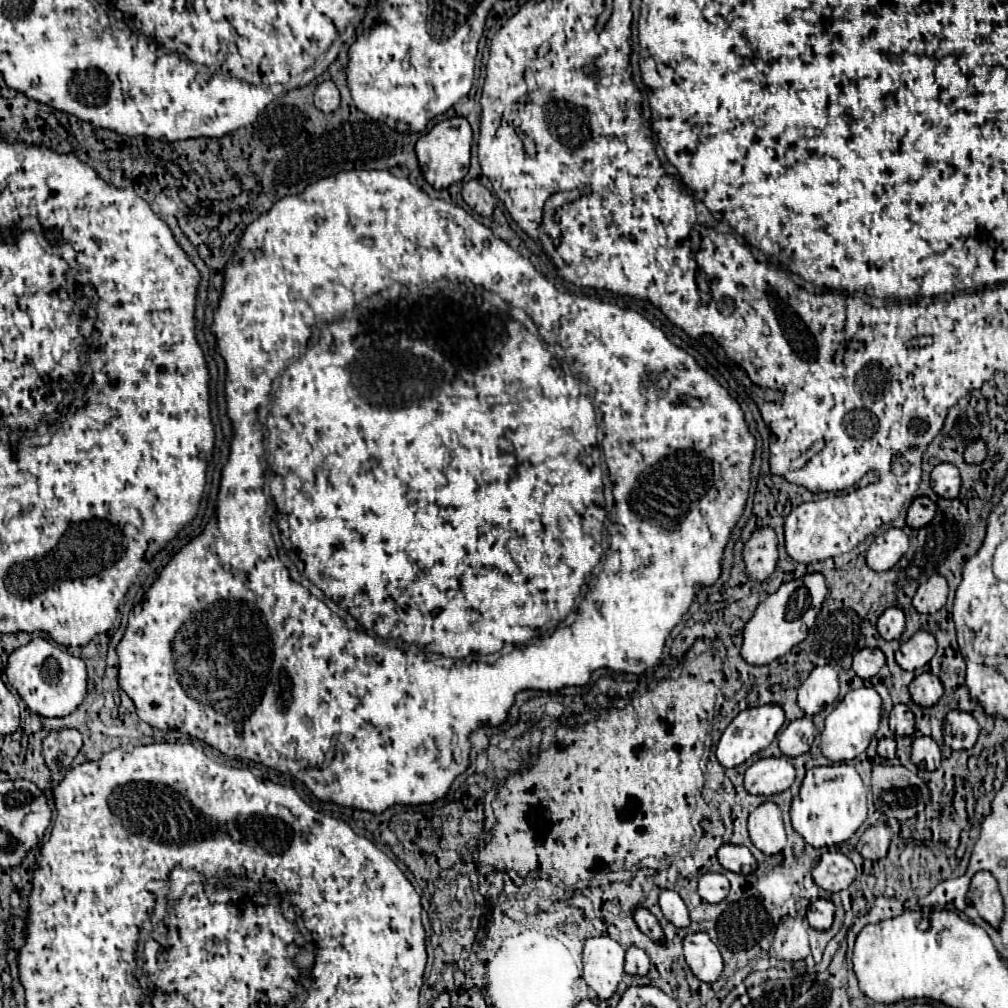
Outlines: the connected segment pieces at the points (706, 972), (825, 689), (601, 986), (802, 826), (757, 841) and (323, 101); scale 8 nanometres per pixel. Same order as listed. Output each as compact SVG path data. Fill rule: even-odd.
M689 933L683 939L683 951L687 965L701 981L717 981L723 971L723 959L717 945L709 939L707 933Z
M825 665L825 667L815 667L809 673L809 677L803 681L803 685L799 687L797 703L807 717L813 717L819 711L823 711L827 705L833 705L837 695L839 695L837 671Z
M591 937L583 947L583 977L599 999L609 999L623 977L625 949L611 937Z
M845 763L809 769L789 815L793 829L813 847L831 847L851 839L867 819L867 795L859 773Z
M767 801L759 805L751 815L749 815L749 837L751 843L765 855L775 855L781 853L787 845L785 839L785 829L783 829L783 819L781 819L781 809Z
M323 81L315 89L315 107L323 113L331 113L339 107L339 91L333 81Z

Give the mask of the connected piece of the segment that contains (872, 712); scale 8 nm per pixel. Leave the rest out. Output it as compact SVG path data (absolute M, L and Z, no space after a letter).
M861 687L849 691L843 701L833 709L833 713L825 719L825 729L821 733L821 751L829 761L851 761L861 755L867 747L871 737L879 729L881 719L881 697L873 687Z

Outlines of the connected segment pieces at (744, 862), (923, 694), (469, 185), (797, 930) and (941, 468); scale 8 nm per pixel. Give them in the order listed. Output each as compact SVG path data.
M725 843L719 847L717 857L719 857L719 863L733 873L751 873L751 869L757 867L757 861L751 855L751 851L741 845Z
M921 673L917 675L911 685L909 685L909 693L911 699L921 705L921 707L931 707L939 701L939 697L943 695L943 685L941 681L933 675L933 673Z
M467 181L463 185L463 199L465 203L475 209L479 215L491 217L495 209L495 197L487 187L483 187L479 181Z
M783 917L777 925L773 951L779 959L799 961L809 955L807 927L801 917Z
M939 463L931 471L931 487L939 497L945 497L945 499L957 497L959 485L961 485L961 477L959 477L959 469L955 465Z

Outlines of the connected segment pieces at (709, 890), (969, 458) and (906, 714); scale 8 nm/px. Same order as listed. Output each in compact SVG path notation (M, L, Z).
M705 873L699 879L699 889L697 891L699 891L701 899L705 899L707 903L719 903L729 893L729 881L721 873Z
M981 439L973 441L967 449L965 449L965 461L967 463L981 463L987 455L987 449L985 449L985 443Z
M895 705L889 713L889 727L895 735L913 735L913 713L907 705Z

